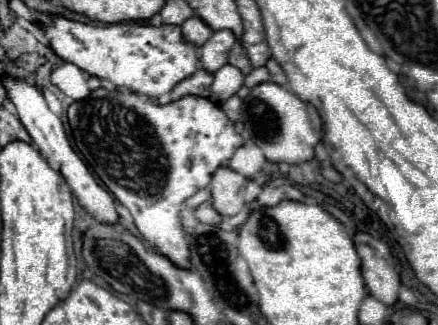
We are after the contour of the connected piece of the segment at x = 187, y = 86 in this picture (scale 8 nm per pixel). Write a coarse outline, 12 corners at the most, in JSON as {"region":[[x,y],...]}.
{"region":[[198,70],[170,92],[170,100],[210,96],[212,74]]}

